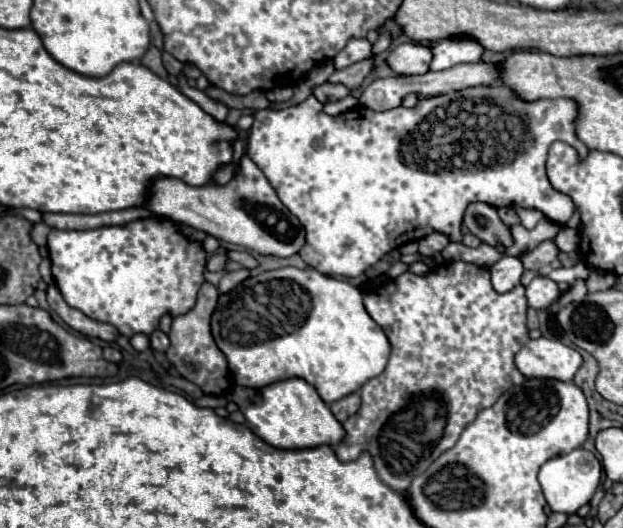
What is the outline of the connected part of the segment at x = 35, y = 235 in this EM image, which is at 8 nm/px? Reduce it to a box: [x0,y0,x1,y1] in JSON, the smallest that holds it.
[32,222,50,248]

